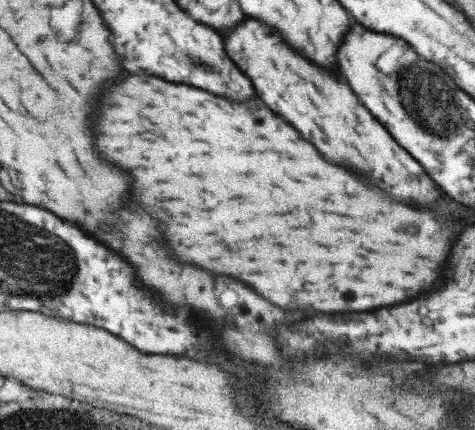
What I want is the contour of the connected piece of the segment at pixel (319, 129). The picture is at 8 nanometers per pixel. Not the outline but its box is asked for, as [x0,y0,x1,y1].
[222,20,439,208]

